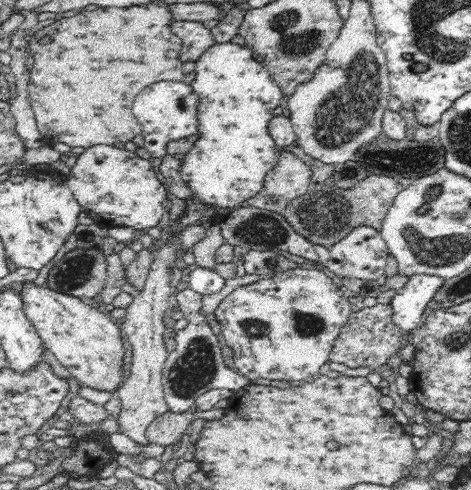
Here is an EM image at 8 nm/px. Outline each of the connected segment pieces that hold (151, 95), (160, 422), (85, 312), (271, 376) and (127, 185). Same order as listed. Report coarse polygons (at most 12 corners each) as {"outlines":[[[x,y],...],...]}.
{"outlines":[[[158,82],[134,102],[144,148],[198,133],[190,84]],[[224,409],[156,417],[146,430],[149,443],[170,447],[198,418],[219,420]],[[25,282],[43,346],[86,387],[113,394],[123,333],[89,301]],[[300,267],[239,286],[214,314],[234,370],[305,382],[352,300]],[[113,145],[77,156],[67,184],[93,222],[163,227],[150,161]]]}

